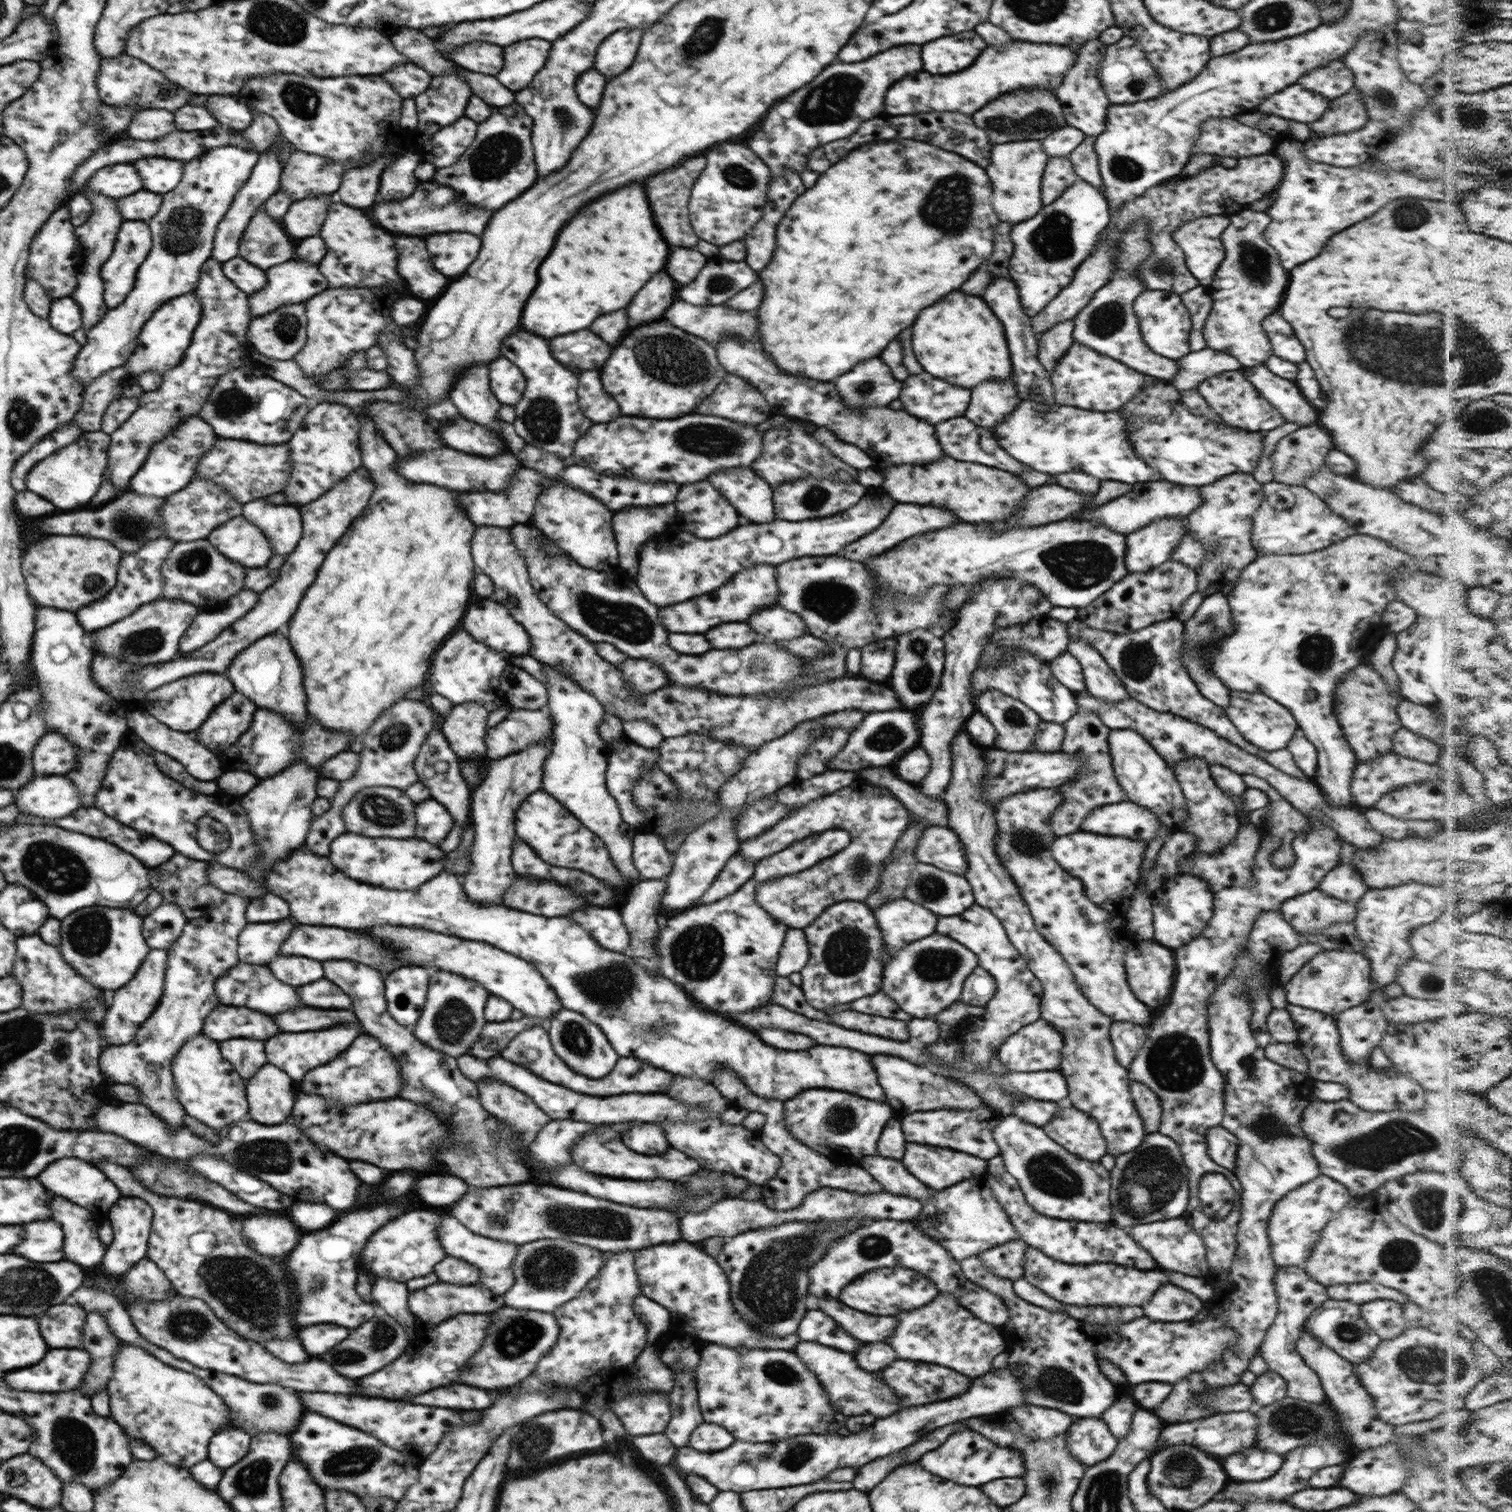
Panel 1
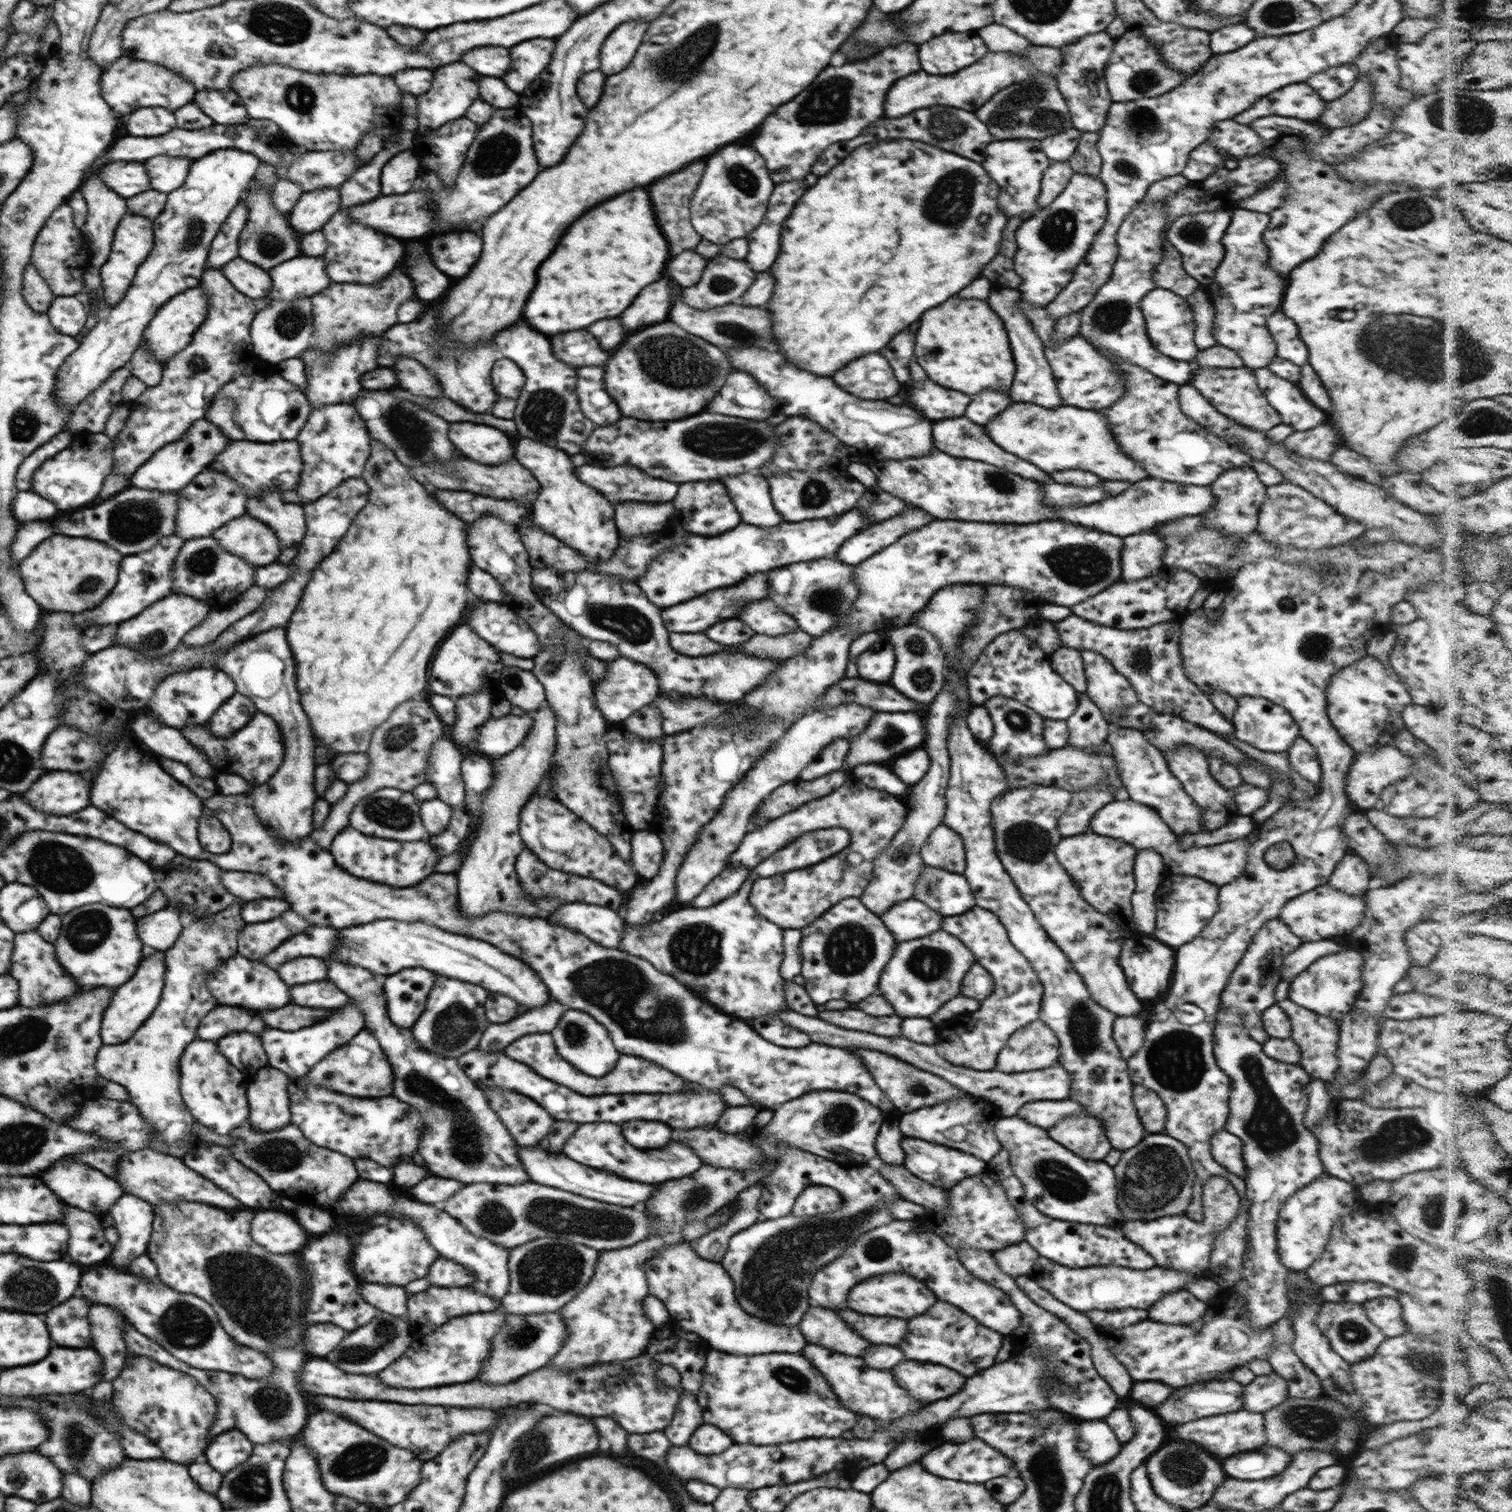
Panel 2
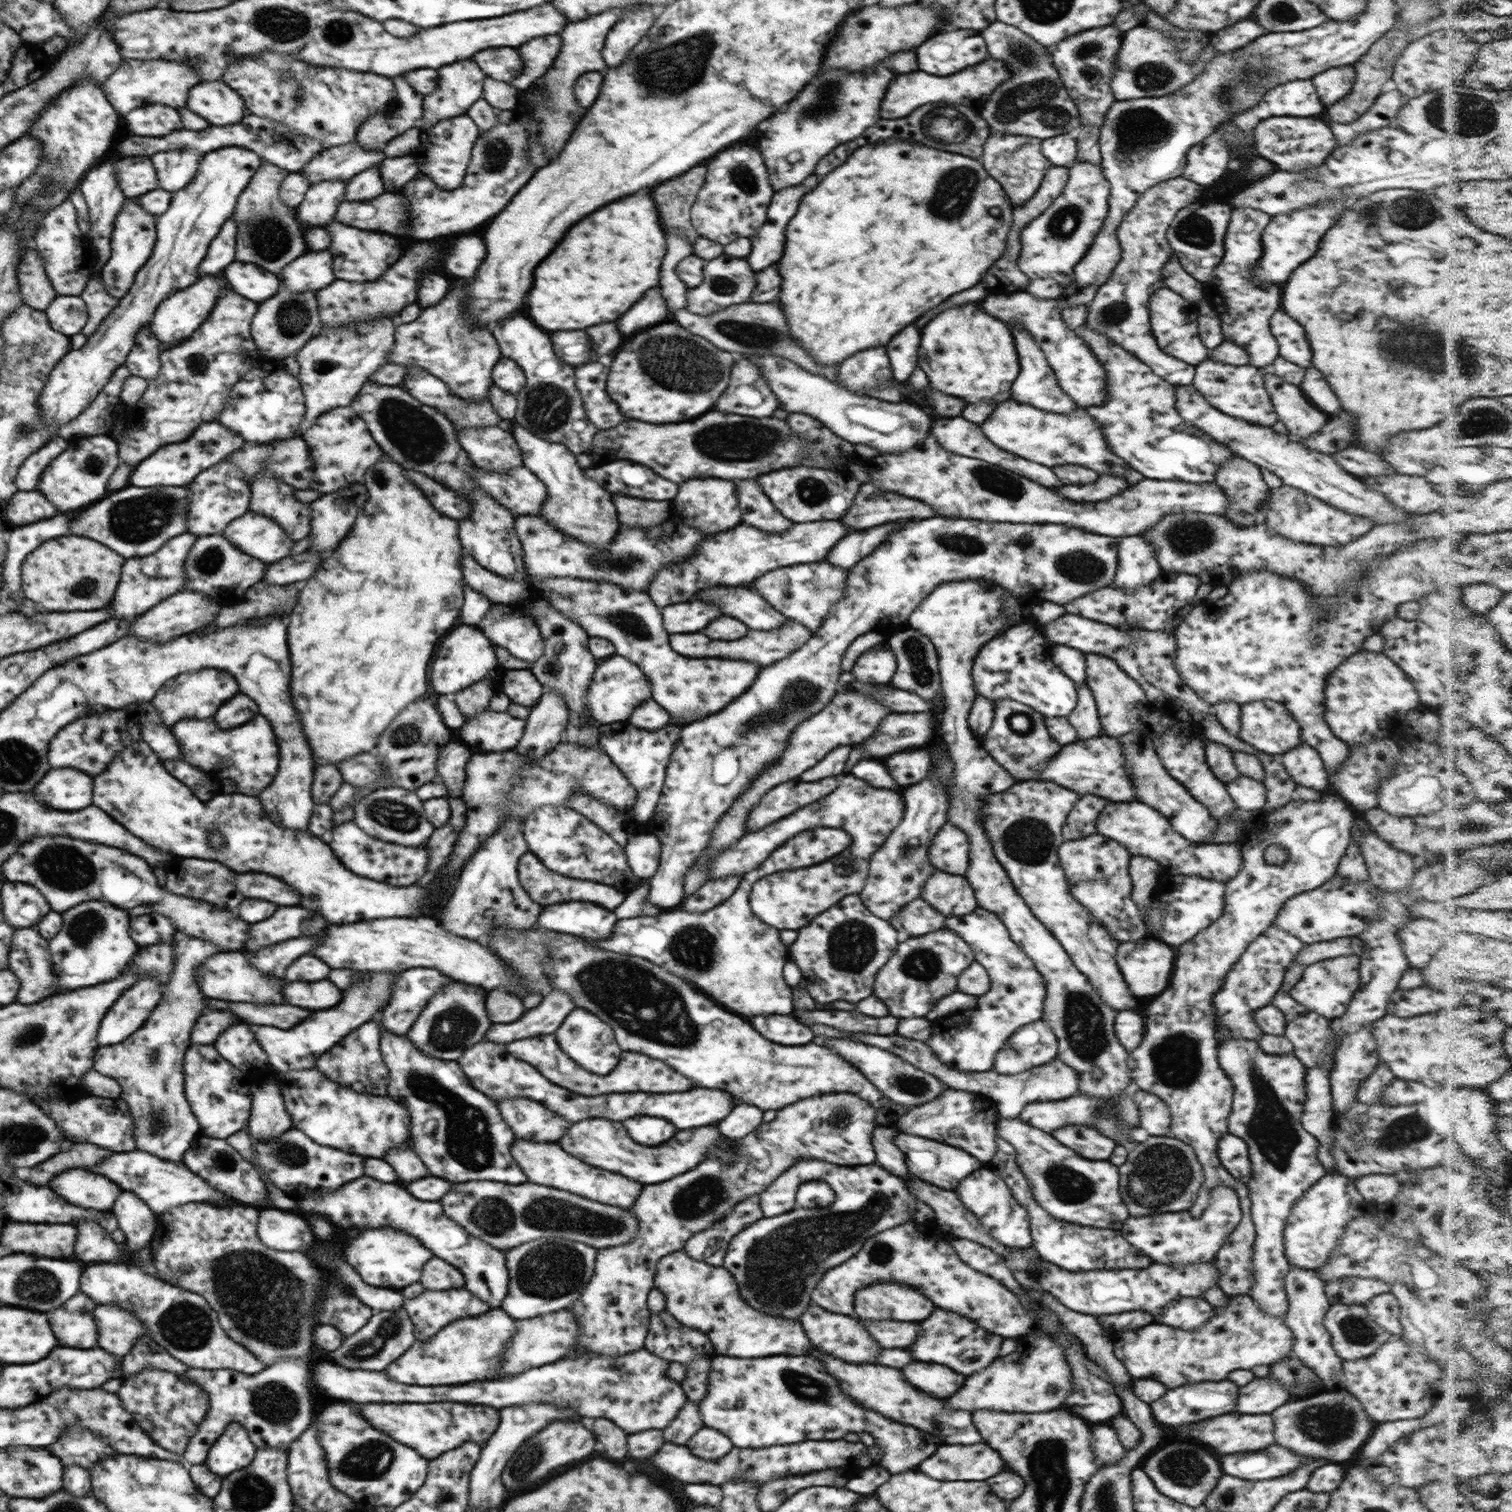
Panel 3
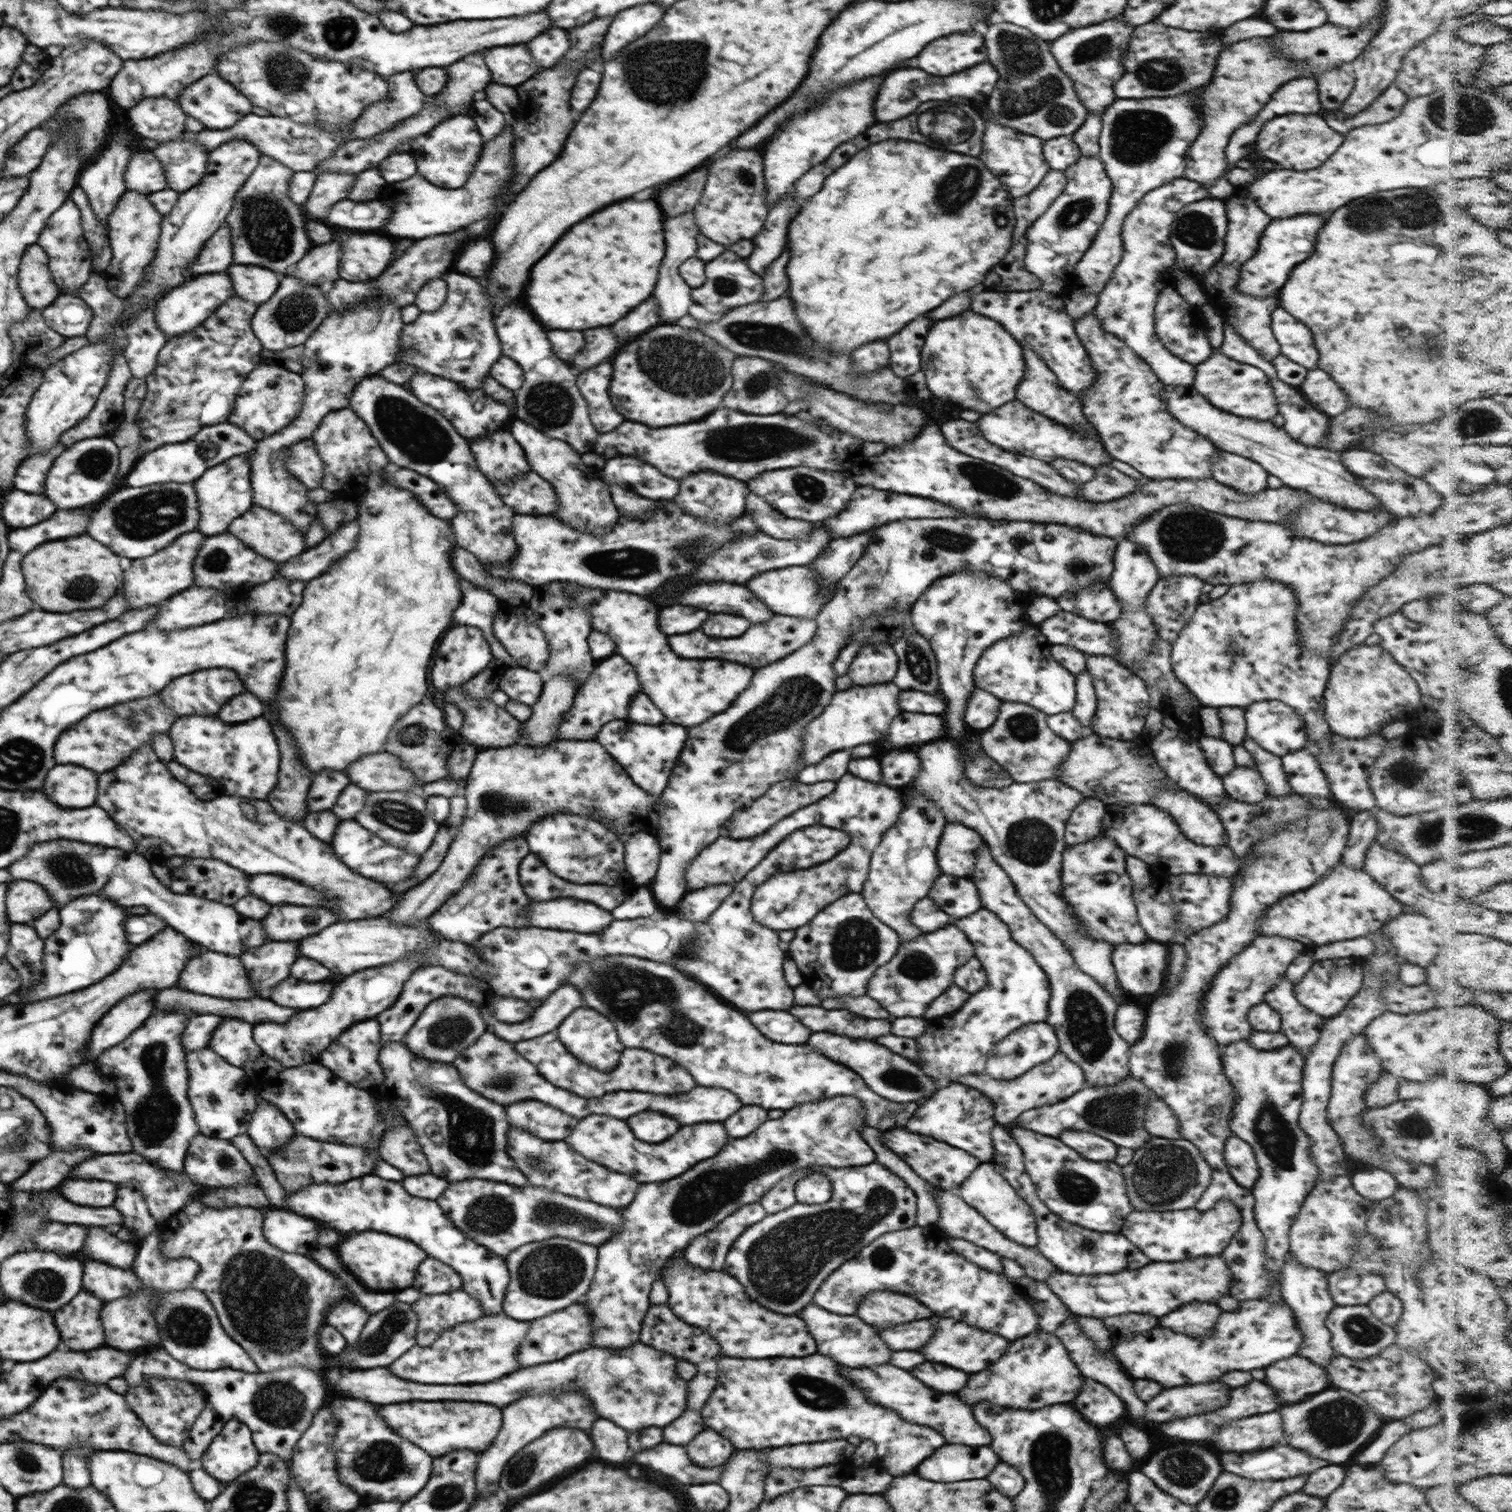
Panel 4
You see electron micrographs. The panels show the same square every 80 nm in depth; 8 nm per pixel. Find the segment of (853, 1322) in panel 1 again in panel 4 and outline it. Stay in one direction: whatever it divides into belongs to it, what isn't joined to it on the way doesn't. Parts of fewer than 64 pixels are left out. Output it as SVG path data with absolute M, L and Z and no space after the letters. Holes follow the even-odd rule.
M916 1320L910 1324L890 1326L878 1334L892 1350L916 1350L934 1336L934 1324L930 1320Z

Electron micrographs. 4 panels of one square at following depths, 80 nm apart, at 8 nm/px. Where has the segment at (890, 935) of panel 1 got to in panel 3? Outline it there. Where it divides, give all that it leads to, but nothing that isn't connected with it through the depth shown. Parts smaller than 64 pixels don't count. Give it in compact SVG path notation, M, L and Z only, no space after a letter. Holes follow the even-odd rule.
M921 896L905 904L889 922L897 932L906 932L910 937L919 937L944 929L947 919Z

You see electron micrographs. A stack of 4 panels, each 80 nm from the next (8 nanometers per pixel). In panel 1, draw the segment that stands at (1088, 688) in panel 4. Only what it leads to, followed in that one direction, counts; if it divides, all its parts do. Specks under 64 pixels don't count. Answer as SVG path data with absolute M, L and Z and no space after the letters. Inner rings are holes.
M1078 708L1078 713L1068 722L1063 724L1065 730L1061 752L1079 758L1085 767L1083 773L1078 775L1073 782L1054 788L1061 794L1062 806L1052 814L1049 826L1056 836L1064 836L1081 830L1081 822L1086 819L1086 814L1092 812L1096 806L1116 804L1124 800L1124 792L1113 770L1112 759L1109 753L1108 728L1096 713L1086 708Z

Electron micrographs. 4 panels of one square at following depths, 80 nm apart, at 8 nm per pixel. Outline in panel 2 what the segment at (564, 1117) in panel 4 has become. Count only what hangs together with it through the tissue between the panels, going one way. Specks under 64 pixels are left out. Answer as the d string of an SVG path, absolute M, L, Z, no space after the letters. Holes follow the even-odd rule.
M486 1091L488 1104L520 1146L534 1146L555 1126L550 1114L534 1100L512 1091Z

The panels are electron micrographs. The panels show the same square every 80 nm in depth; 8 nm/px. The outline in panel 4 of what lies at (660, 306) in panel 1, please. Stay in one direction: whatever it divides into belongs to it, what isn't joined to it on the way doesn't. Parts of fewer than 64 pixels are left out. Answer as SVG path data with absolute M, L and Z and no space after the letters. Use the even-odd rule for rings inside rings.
M650 296L648 300L644 300L644 304L640 304L636 310L628 312L628 316L624 316L624 320L618 320L612 330L618 336L626 336L626 334L642 334L646 332L650 326L656 326L660 322L660 314L658 314L658 304L654 300L654 296Z

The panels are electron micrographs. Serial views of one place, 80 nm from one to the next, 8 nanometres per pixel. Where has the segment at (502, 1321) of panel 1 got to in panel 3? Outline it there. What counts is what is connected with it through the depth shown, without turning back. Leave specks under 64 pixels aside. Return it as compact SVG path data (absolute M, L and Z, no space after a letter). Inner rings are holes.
M562 1309L531 1319L516 1319L515 1325L517 1329L514 1339L505 1342L498 1375L492 1378L516 1376L529 1368L544 1366L563 1359L565 1354L571 1351L573 1344L576 1344L579 1331L571 1309Z

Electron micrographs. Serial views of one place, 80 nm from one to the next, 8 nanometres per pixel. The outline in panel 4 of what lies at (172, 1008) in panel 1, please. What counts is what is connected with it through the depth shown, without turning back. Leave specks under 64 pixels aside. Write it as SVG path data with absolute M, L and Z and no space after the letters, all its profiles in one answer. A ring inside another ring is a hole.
M154 1011L130 1038L104 1051L95 1061L97 1068L115 1081L115 1097L127 1112L127 1133L133 1151L168 1174L186 1171L187 1153L200 1133L188 1093L190 1073L183 1045L183 1035L191 1017L190 1013L182 1011Z

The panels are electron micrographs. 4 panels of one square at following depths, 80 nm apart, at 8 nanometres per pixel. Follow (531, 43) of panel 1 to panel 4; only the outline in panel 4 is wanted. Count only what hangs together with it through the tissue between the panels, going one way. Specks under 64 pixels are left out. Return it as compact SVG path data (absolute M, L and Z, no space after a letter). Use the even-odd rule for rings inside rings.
M549 28L546 34L536 36L536 40L528 42L528 50L540 70L552 68L567 53L570 42L566 29Z

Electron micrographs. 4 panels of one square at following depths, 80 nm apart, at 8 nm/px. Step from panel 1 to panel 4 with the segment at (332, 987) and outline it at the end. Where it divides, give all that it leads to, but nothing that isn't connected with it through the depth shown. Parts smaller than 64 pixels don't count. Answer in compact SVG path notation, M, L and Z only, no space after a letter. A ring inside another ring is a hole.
M286 978L278 986L272 988L270 1000L288 1006L288 1008L316 1008L322 1006L330 1000L332 996L332 984L330 982L318 982L318 984L308 984L296 978Z

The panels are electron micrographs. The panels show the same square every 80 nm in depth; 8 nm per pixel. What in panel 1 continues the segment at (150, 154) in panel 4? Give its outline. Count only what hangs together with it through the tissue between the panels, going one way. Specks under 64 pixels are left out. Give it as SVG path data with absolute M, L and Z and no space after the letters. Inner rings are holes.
M113 164L97 170L83 189L116 199L132 196L143 189L143 180L132 164Z

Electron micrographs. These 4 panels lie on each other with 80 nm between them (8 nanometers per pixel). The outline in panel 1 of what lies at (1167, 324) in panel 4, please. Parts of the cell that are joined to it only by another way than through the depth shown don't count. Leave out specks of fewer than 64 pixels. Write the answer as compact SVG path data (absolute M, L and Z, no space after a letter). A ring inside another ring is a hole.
M1146 289L1141 292L1141 296L1136 297L1133 309L1140 319L1138 327L1142 333L1142 340L1152 352L1177 361L1191 351L1189 345L1192 330L1191 316L1179 294Z

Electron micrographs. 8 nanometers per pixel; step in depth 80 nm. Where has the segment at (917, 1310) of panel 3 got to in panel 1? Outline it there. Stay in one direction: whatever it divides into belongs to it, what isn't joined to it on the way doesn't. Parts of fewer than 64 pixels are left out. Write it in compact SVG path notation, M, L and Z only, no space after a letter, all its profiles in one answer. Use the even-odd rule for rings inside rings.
M882 1267L874 1269L874 1272L867 1272L856 1277L848 1284L842 1294L840 1302L846 1306L866 1312L866 1314L878 1314L878 1316L892 1316L900 1310L914 1310L925 1304L931 1303L932 1299L938 1296L939 1292L933 1282L917 1270L902 1267Z

